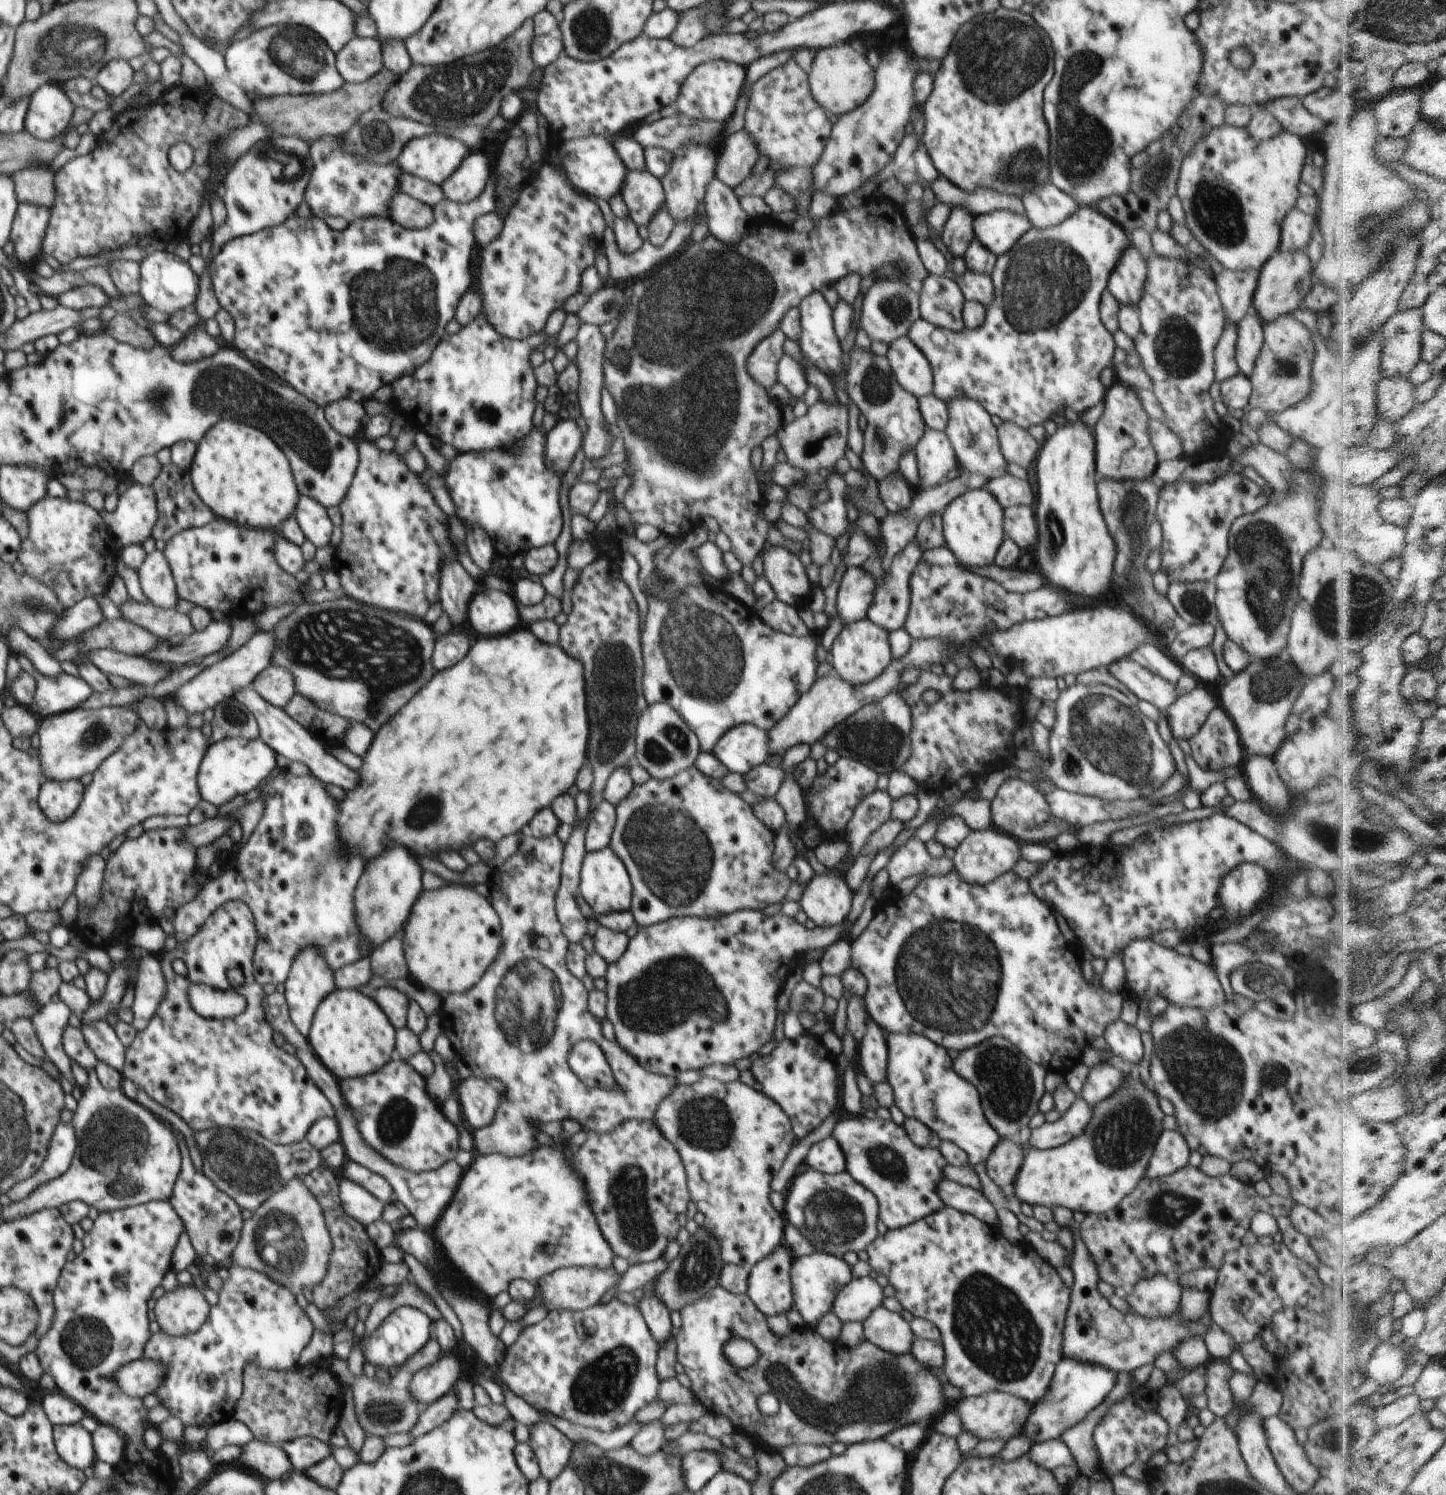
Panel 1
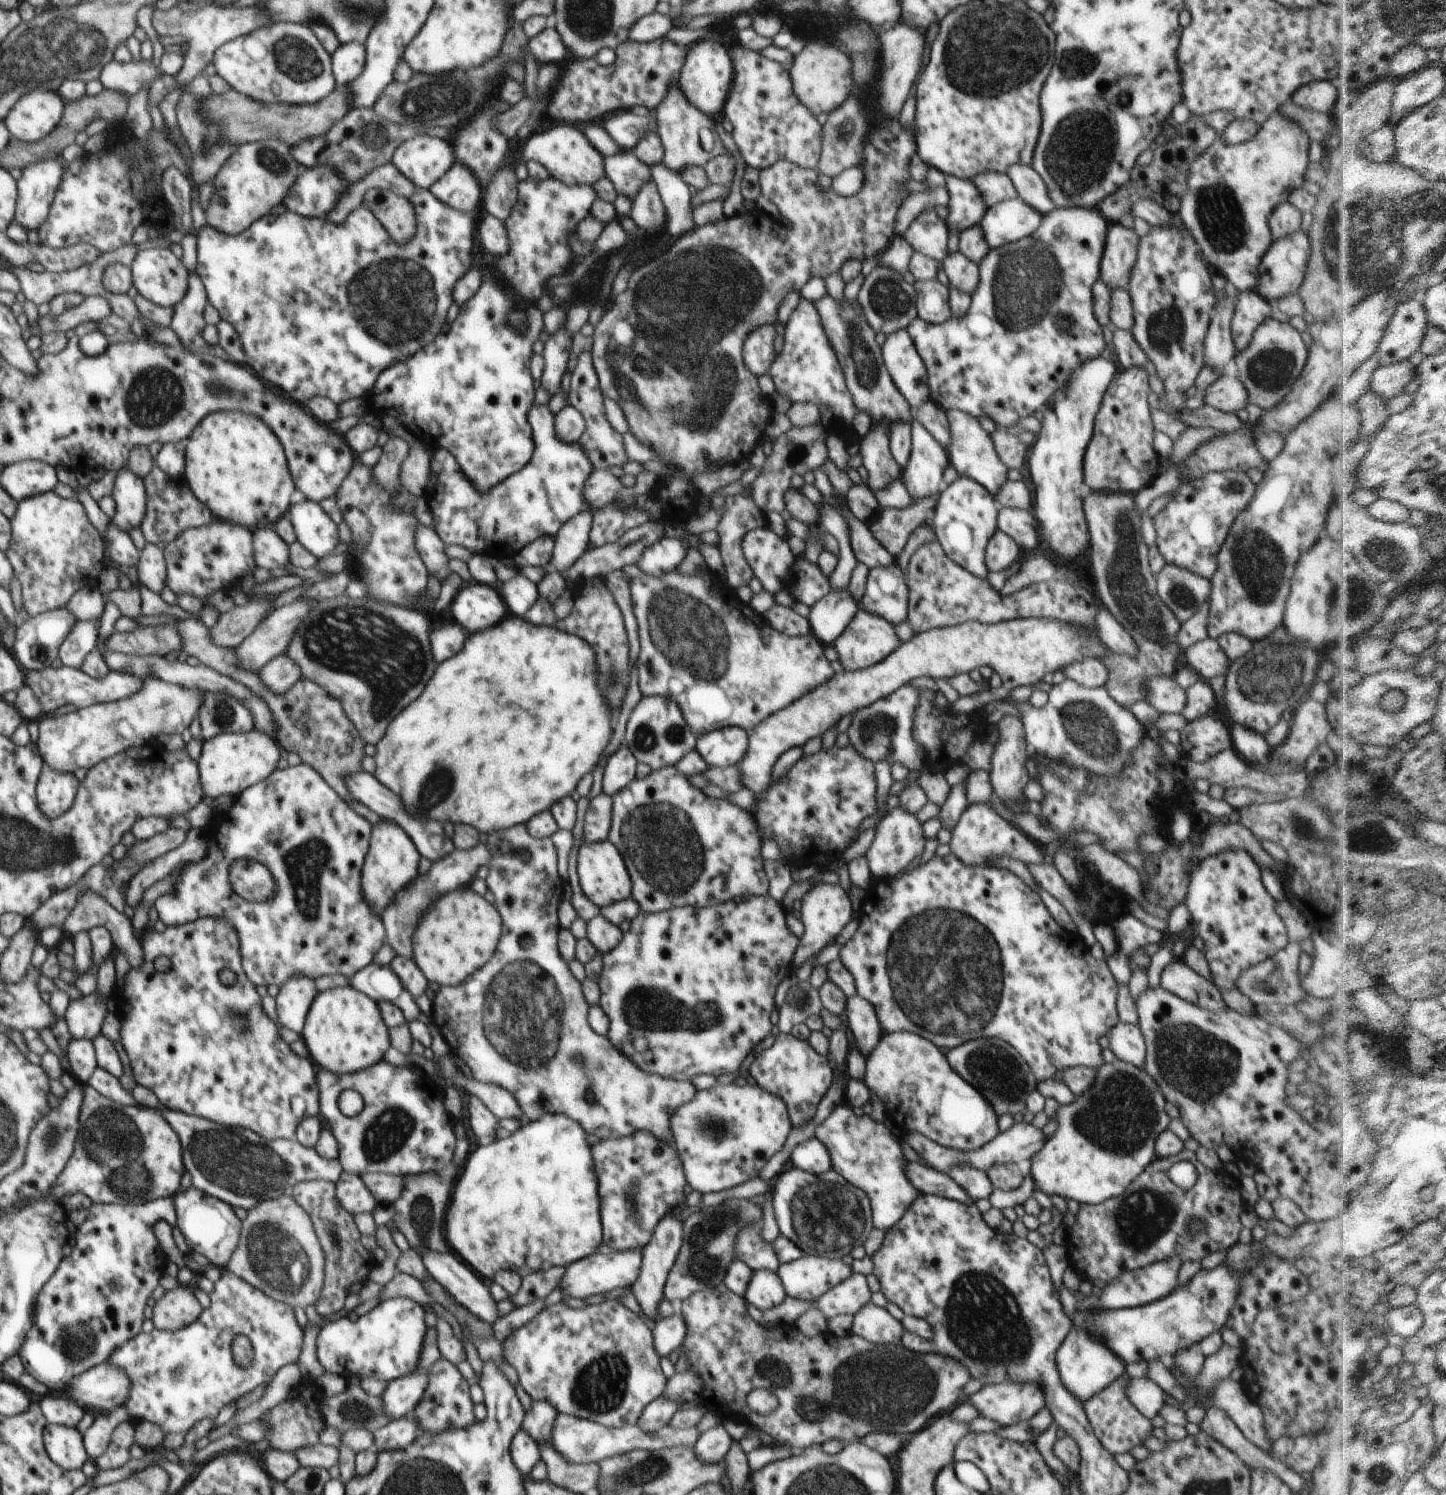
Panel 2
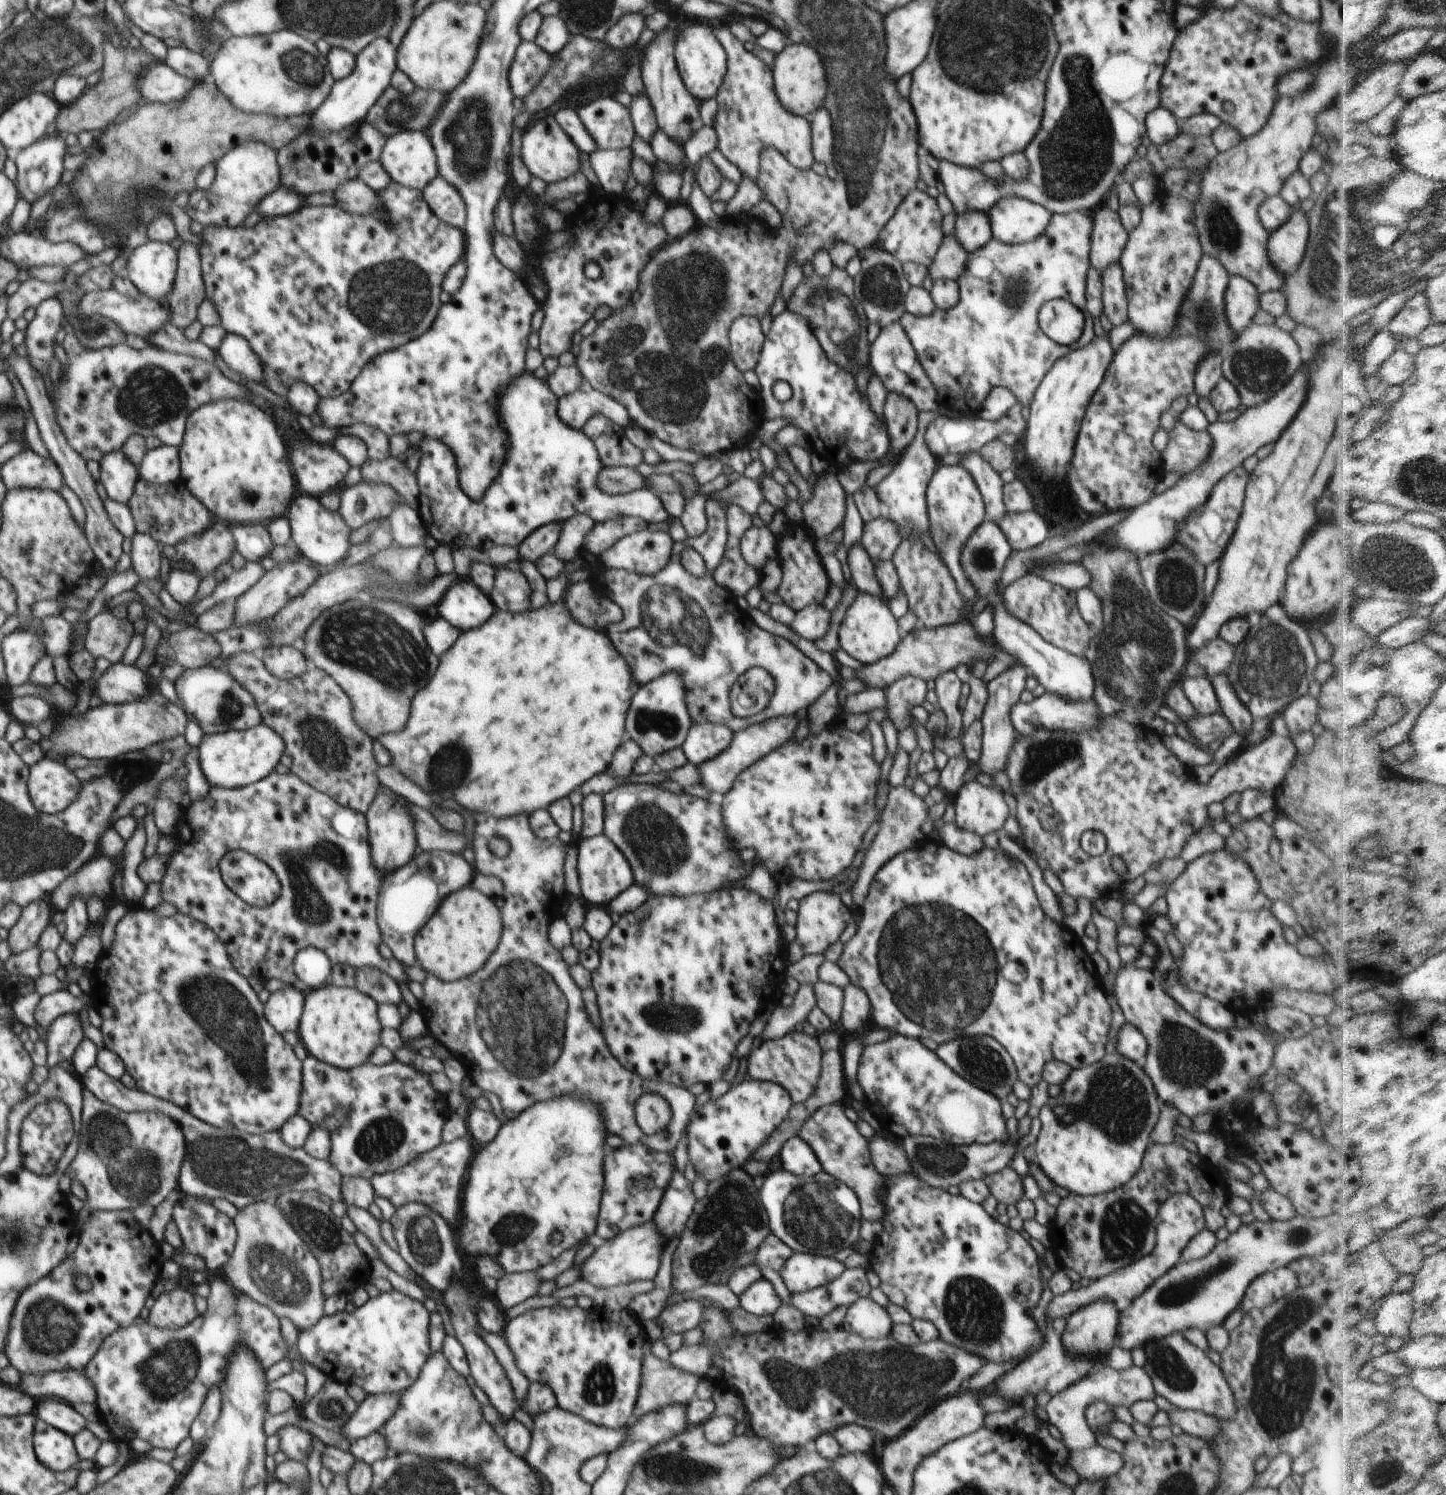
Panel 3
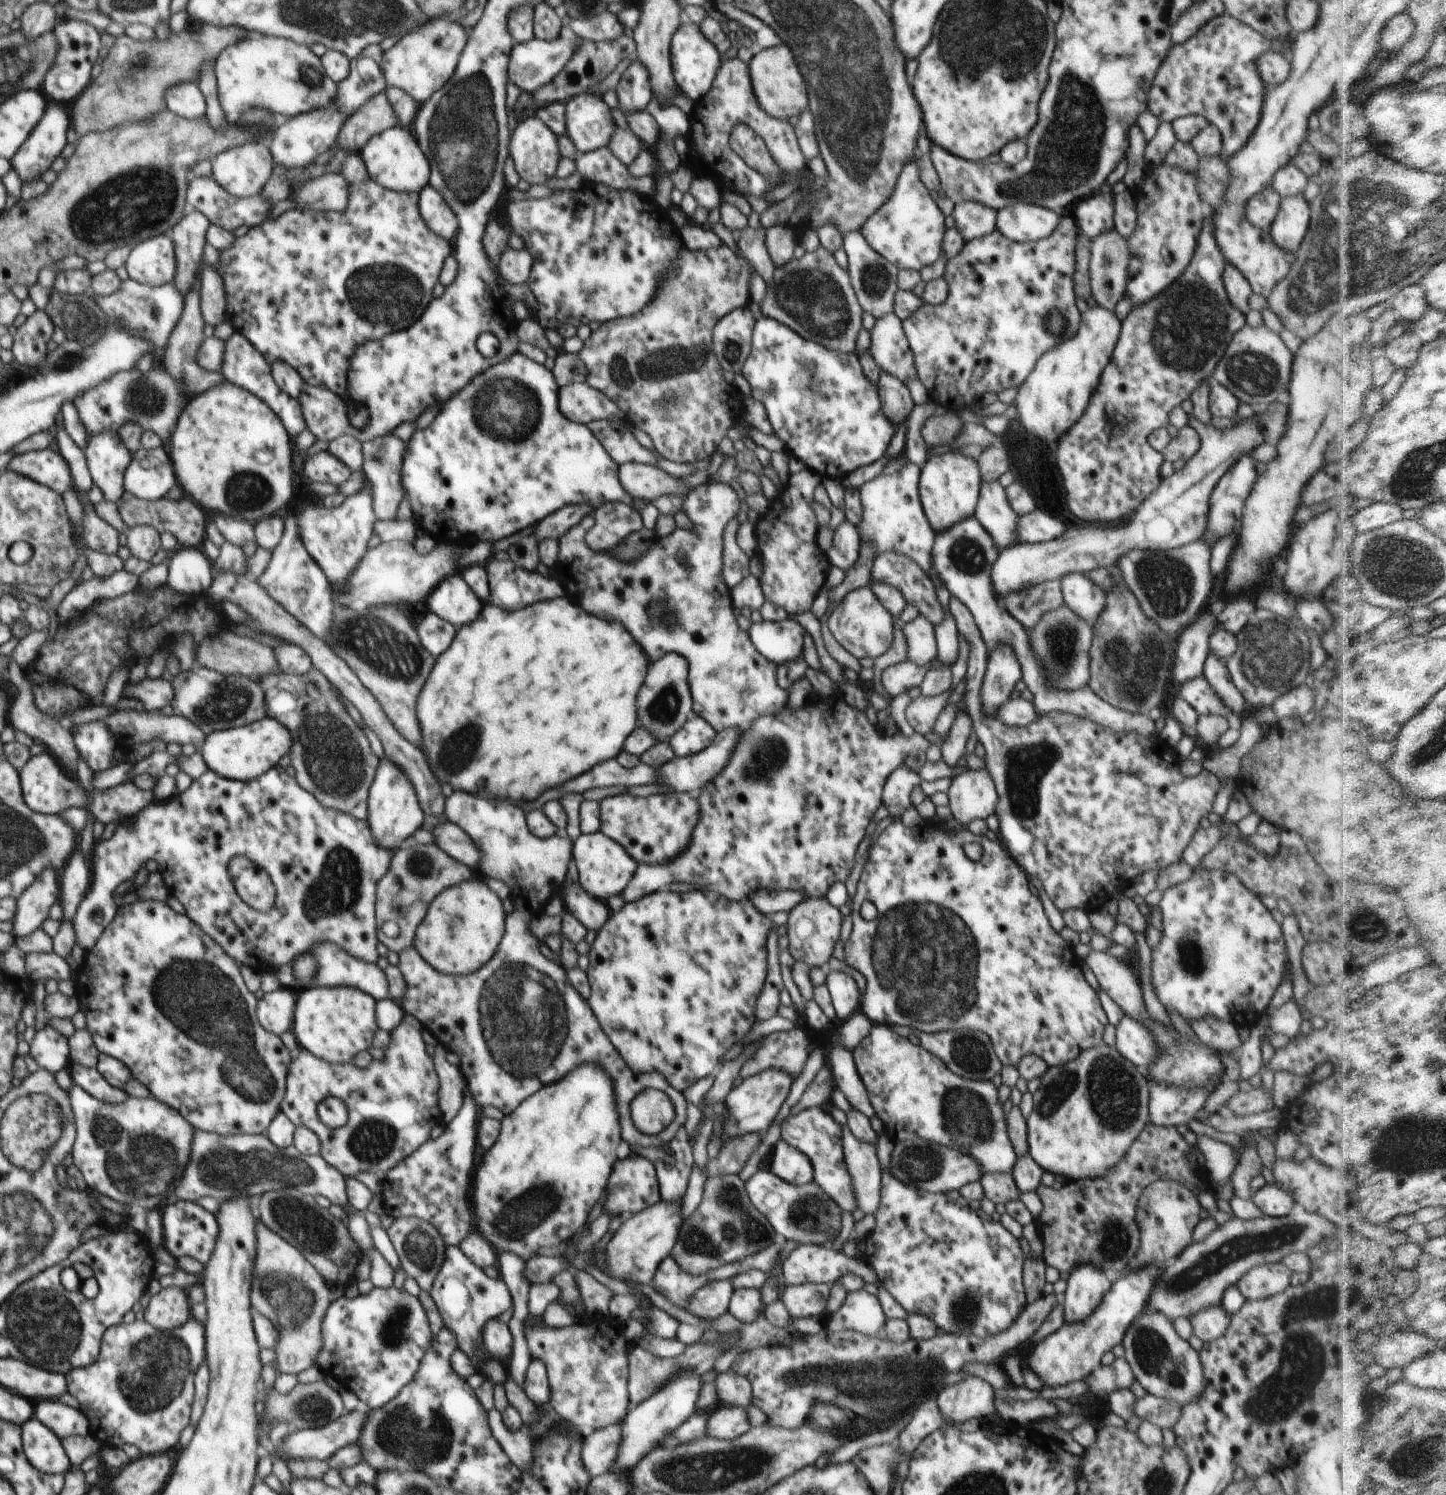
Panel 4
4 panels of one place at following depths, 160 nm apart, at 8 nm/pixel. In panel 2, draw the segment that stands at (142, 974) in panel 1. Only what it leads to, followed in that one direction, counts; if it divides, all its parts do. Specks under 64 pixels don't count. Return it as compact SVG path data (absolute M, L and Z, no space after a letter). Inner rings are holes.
M86 890L62 924L62 928L76 934L82 930L90 931L96 926L104 927L110 932L113 946L119 954L126 956L131 967L142 966L142 948L134 935L132 922L128 916L116 911L96 892Z

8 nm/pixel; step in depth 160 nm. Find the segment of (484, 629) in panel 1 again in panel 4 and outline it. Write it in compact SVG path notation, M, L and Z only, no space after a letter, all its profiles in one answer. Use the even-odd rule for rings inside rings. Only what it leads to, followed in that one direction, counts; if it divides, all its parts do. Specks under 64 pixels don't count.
M460 572L442 580L424 602L429 612L454 624L458 630L464 624L474 622L480 616L484 604L470 590Z

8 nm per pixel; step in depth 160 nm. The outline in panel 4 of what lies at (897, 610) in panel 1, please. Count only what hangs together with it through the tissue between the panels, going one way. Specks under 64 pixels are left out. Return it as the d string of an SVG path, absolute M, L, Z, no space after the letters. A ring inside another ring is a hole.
M847 521L842 522L834 530L832 546L826 550L827 558L831 566L843 571L850 570L860 555L860 535L857 527Z

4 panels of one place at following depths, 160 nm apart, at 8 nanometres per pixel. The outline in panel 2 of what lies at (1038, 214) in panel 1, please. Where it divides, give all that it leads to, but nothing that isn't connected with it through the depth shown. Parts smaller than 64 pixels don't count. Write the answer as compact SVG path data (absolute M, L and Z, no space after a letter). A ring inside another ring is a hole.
M1012 164L1005 174L1010 178L1019 198L1026 204L1030 204L1034 210L1038 210L1042 215L1055 210L1054 202L1048 196L1048 188L1046 188L1044 180L1031 166Z

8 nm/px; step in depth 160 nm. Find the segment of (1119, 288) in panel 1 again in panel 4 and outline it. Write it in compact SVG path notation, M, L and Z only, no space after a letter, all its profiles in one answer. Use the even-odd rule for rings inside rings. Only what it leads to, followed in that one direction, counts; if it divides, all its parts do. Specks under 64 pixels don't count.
M1094 193L1093 196L1080 200L1071 209L1071 215L1081 234L1092 239L1102 232L1115 230L1114 197L1113 193Z

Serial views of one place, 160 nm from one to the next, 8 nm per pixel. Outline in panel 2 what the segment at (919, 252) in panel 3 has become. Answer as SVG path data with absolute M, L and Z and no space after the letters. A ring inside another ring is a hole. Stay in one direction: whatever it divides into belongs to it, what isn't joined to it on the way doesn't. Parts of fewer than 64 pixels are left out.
M926 208L900 236L904 240L908 240L910 248L914 248L914 252L920 252L920 254L940 263L949 254L947 250L948 234L947 225L938 217L935 208Z

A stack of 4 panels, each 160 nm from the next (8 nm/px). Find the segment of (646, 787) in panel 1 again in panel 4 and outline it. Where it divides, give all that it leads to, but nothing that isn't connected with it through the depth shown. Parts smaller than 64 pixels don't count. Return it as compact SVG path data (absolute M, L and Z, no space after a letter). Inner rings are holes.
M667 792L646 798L624 793L610 796L599 802L600 831L604 836L626 848L639 864L666 864L684 852L690 844L694 826L698 824L698 800L690 794Z

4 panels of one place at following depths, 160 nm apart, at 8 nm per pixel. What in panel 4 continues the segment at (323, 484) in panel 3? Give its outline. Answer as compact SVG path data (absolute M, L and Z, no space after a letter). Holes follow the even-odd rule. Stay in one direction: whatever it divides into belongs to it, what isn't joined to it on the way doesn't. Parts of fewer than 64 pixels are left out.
M318 452L304 462L304 476L307 481L342 485L346 483L352 472L336 456L330 452Z

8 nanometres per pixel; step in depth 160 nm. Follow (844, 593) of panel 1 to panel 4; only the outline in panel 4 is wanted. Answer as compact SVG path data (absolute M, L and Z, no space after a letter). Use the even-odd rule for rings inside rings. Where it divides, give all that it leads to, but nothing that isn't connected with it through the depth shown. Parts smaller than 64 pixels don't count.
M785 618L753 623L748 629L748 636L756 652L778 666L787 665L801 656L804 631L796 620Z

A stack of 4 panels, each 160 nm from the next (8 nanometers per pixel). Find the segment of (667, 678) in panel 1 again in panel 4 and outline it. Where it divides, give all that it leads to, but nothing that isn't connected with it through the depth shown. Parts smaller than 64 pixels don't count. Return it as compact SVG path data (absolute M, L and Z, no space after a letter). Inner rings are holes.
M703 483L702 485L696 486L692 489L692 492L686 496L686 499L683 502L682 512L690 518L692 522L692 528L686 530L686 528L675 528L671 534L665 537L659 537L655 540L655 544L652 544L650 548L646 548L646 552L642 552L642 556L639 557L639 560L630 560L630 562L622 562L618 560L618 556L614 556L613 550L608 550L605 552L595 552L592 551L585 542L586 534L590 531L590 528L594 527L595 521L592 515L585 516L582 518L576 526L570 528L569 532L566 532L564 536L559 538L559 558L558 562L568 566L573 572L573 580L570 581L570 585L573 586L577 583L581 583L582 586L592 587L592 594L588 592L582 592L579 594L572 589L567 591L567 597L576 603L579 606L582 606L586 612L594 614L594 616L602 616L602 620L618 620L630 634L634 636L634 640L642 646L642 650L646 652L648 660L650 662L656 662L660 660L660 656L668 654L668 652L676 652L680 656L684 656L689 663L689 688L692 698L692 710L693 713L697 716L700 716L702 720L706 720L710 727L714 728L716 732L721 732L726 728L735 728L735 727L746 727L748 724L752 724L758 716L764 716L764 714L774 714L778 710L787 705L788 691L782 690L776 682L776 670L778 666L766 658L762 658L760 652L756 652L754 644L750 642L750 636L748 636L748 631L741 630L736 621L736 616L734 616L732 600L729 598L730 591L726 582L722 579L723 572L723 536L726 529L726 526L732 522L732 520L737 518L737 515L740 510L741 502L734 490L730 487L729 484L722 483ZM678 552L684 553L684 561L681 561L677 556Z

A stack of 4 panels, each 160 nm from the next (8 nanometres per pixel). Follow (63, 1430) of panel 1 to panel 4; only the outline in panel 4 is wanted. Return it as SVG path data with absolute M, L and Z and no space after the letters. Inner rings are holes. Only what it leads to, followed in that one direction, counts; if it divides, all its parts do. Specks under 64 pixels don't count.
M36 1418L21 1426L25 1456L38 1472L65 1474L71 1468L62 1440Z

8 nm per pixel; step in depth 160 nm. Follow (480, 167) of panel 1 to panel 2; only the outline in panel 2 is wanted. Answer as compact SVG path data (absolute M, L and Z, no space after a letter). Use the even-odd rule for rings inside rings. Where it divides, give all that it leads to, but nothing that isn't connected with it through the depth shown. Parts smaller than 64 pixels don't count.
M454 164L442 178L432 184L429 192L454 210L474 212L481 208L483 190L474 174L464 164Z

